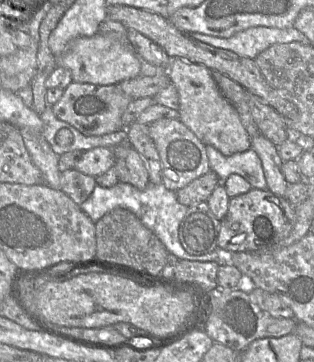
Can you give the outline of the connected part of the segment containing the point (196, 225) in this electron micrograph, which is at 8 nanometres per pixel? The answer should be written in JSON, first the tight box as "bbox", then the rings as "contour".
{"bbox":[179,201,221,255],"contour":[[[207,201],[189,207],[179,227],[179,240],[184,250],[190,255],[221,252],[218,247],[220,222]]]}

